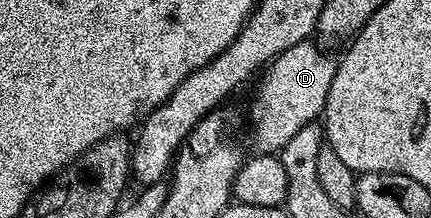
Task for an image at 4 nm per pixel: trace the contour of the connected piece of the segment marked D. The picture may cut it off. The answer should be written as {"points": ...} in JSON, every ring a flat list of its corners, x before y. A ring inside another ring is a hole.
{"points":[[310,39,289,46,262,69,251,100,251,140,259,154,275,154,307,124,314,124,322,117,329,94,329,86,335,77,336,61,319,52]]}

